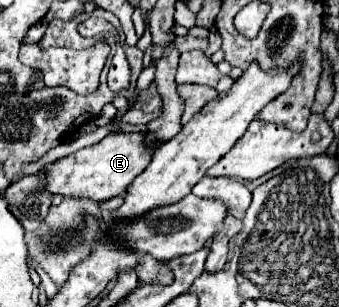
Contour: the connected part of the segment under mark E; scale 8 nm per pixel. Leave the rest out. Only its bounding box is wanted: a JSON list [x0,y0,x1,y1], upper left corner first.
[43,134,153,202]

